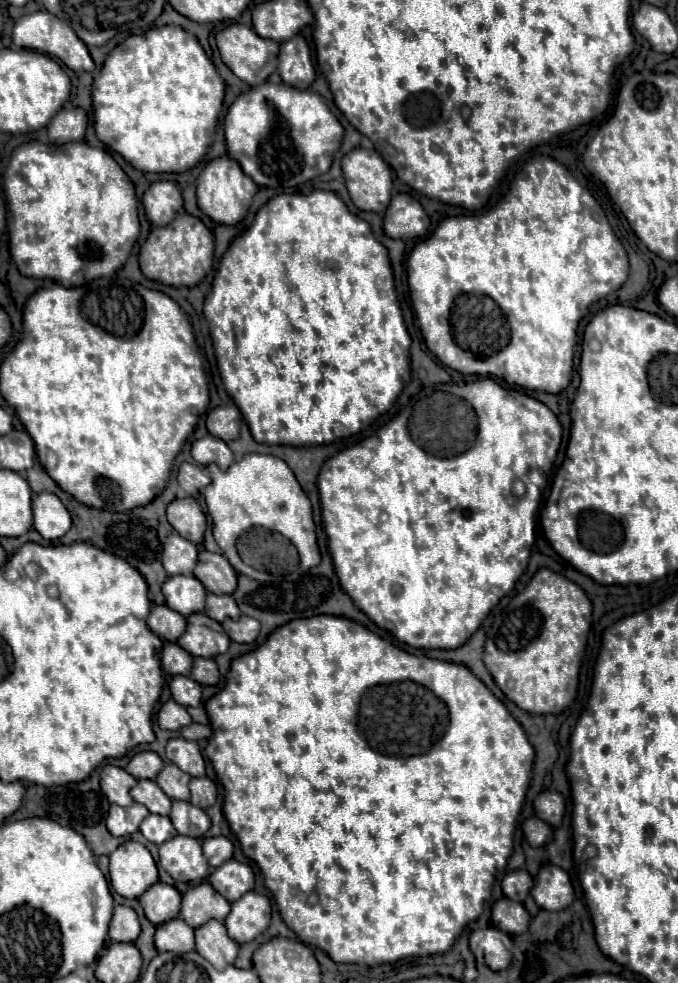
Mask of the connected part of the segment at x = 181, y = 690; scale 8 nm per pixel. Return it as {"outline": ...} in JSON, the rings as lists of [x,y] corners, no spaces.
{"outline":[[[174,676],[170,682],[170,690],[172,698],[182,706],[198,706],[202,702],[200,698],[202,686],[188,676]]]}

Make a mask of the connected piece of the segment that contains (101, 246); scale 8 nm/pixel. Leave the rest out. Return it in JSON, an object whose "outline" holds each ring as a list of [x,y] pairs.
{"outline":[[[28,142],[28,144],[20,146],[18,150],[12,152],[10,164],[4,172],[4,196],[6,196],[6,204],[8,204],[8,234],[10,234],[12,262],[18,266],[20,274],[30,276],[30,278],[50,278],[50,280],[66,286],[66,288],[76,288],[76,286],[88,284],[90,280],[112,276],[116,270],[120,270],[124,266],[124,262],[128,260],[128,254],[130,254],[130,250],[132,250],[132,246],[134,246],[134,242],[138,240],[140,234],[138,199],[134,194],[130,180],[126,178],[122,168],[116,164],[116,160],[108,152],[90,148],[86,142],[72,142],[72,144],[62,144],[62,146]]]}

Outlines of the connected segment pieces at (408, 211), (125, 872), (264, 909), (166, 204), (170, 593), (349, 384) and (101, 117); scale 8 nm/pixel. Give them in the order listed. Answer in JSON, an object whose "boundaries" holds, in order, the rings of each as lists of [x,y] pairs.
{"boundaries":[[[[396,194],[384,214],[384,232],[392,240],[422,238],[430,228],[430,218],[416,198]]],[[[124,842],[110,854],[110,882],[122,898],[138,898],[158,882],[158,868],[144,844]]],[[[246,892],[246,896],[232,904],[224,924],[234,942],[252,942],[270,924],[270,900],[256,892]]],[[[154,182],[142,196],[146,218],[152,226],[170,224],[182,210],[182,194],[174,182]]],[[[188,574],[188,576],[170,576],[162,584],[162,594],[166,598],[166,606],[176,610],[182,616],[190,616],[194,612],[204,610],[206,588],[192,574]]],[[[314,190],[312,194],[278,194],[268,204],[264,204],[254,224],[238,236],[220,260],[220,268],[214,276],[214,284],[204,302],[204,316],[210,326],[216,362],[220,376],[226,374],[256,374],[256,408],[252,416],[244,416],[250,426],[252,438],[260,444],[284,444],[284,446],[310,446],[310,444],[332,444],[340,438],[350,438],[358,434],[366,424],[376,420],[380,414],[388,412],[404,386],[410,382],[410,335],[404,318],[404,310],[411,304],[400,304],[394,285],[394,272],[390,268],[386,248],[372,236],[370,226],[352,214],[346,204],[334,194],[324,190]]],[[[162,26],[162,28],[152,28],[148,32],[144,32],[142,36],[130,36],[126,38],[120,46],[116,46],[104,60],[104,66],[100,70],[100,74],[94,80],[92,86],[92,104],[94,104],[94,126],[96,126],[96,134],[98,138],[116,154],[120,154],[132,168],[140,170],[140,172],[150,172],[150,174],[170,174],[170,172],[186,172],[188,168],[194,168],[202,156],[206,154],[208,146],[212,144],[214,138],[214,130],[216,130],[216,120],[222,108],[222,100],[224,100],[224,80],[220,78],[220,74],[216,72],[214,64],[210,62],[210,58],[206,56],[206,52],[202,50],[200,42],[196,40],[194,34],[186,32],[180,26]]]]}

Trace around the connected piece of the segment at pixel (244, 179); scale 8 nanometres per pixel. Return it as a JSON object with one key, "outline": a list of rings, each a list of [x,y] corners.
{"outline":[[[222,156],[222,158],[212,160],[198,176],[198,182],[196,182],[198,208],[216,224],[236,226],[238,222],[244,220],[256,190],[258,190],[258,186],[254,184],[254,180],[250,180],[250,176],[246,176],[242,172],[240,164],[230,156]]]}

